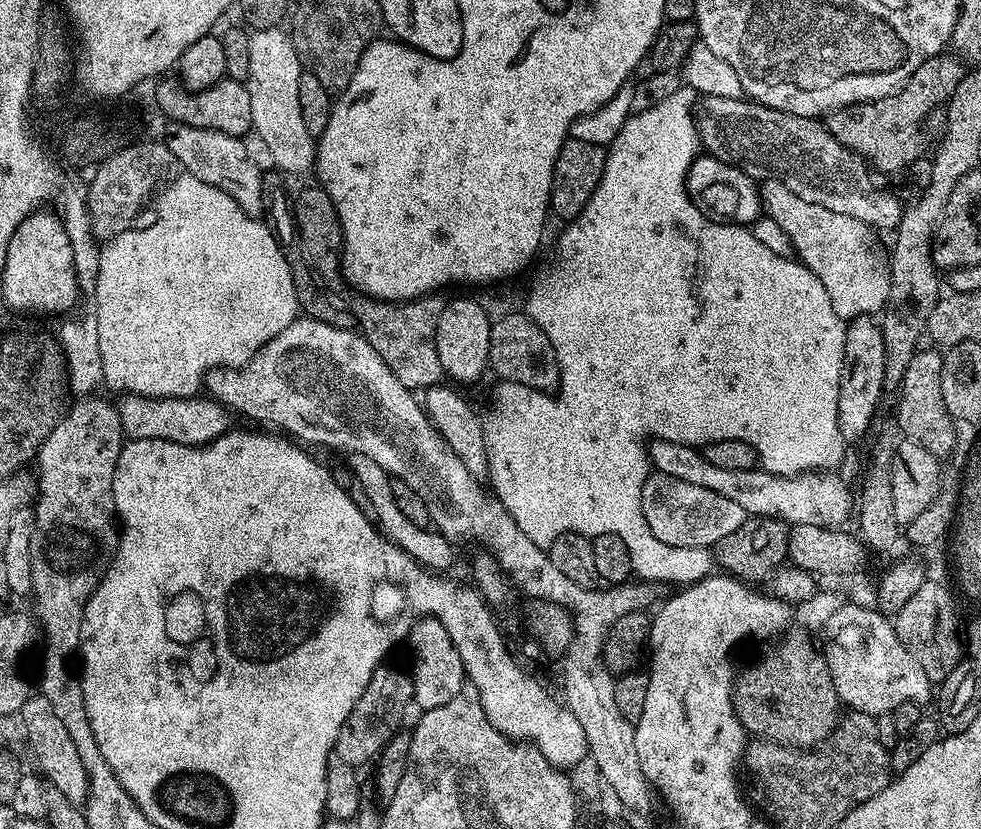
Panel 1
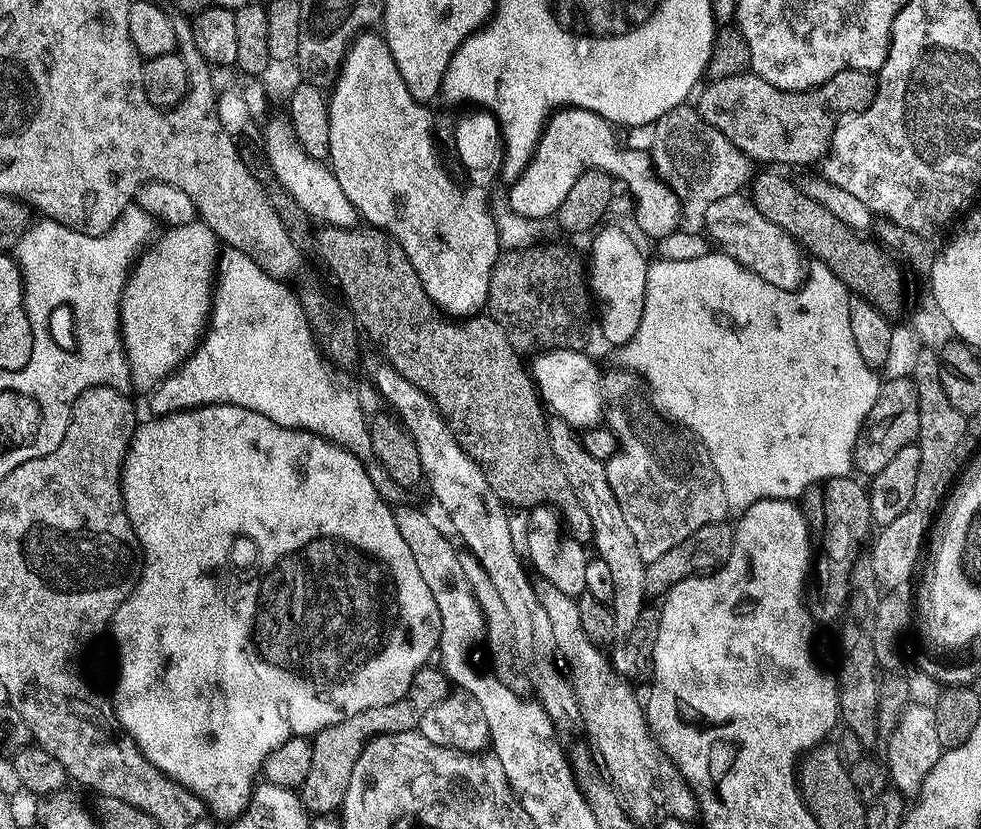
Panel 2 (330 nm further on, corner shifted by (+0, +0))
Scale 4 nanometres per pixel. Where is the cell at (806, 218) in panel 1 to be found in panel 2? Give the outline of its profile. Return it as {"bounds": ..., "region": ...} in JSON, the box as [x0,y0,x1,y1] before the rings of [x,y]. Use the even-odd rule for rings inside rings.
{"bounds":[704,194,802,290],"region":[[[737,194],[718,198],[718,202],[710,202],[705,212],[704,232],[707,239],[719,251],[737,260],[741,266],[753,272],[758,278],[770,282],[770,286],[789,290],[800,287],[802,264],[800,268],[801,249],[797,241],[788,232],[782,231],[774,222],[766,219],[752,205],[747,195]]]}

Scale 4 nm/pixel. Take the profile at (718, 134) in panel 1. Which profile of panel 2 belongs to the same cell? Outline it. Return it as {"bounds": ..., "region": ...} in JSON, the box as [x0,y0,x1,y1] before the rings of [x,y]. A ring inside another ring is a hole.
{"bounds":[648,103,750,202],"region":[[[682,103],[674,110],[662,114],[662,118],[653,124],[652,140],[648,145],[648,153],[652,159],[653,171],[660,168],[660,148],[668,148],[668,156],[672,156],[672,164],[676,164],[676,172],[696,188],[696,196],[708,196],[708,202],[718,202],[718,198],[737,195],[740,188],[749,183],[750,161],[724,137],[723,132],[710,127],[700,119],[695,107],[688,108]]]}

